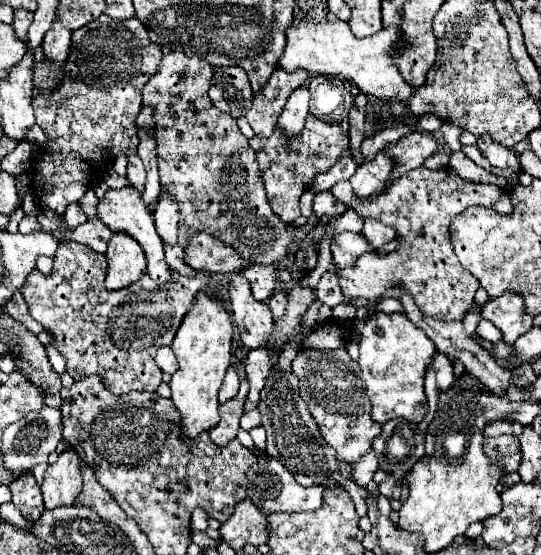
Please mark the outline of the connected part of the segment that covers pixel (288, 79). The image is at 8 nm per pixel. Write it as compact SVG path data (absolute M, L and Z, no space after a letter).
M275 71L271 79L255 93L253 105L247 111L247 121L253 127L255 135L259 137L271 137L273 127L277 123L279 111L283 111L289 95L301 87L309 79L307 71Z

